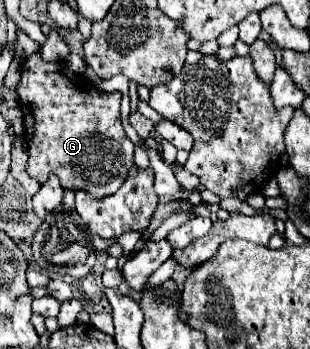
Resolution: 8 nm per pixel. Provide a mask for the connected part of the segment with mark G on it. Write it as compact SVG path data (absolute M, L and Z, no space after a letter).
M41 51L29 55L21 65L21 81L17 85L19 107L25 117L25 135L27 135L27 151L29 163L27 173L45 183L51 173L55 173L63 187L71 189L87 189L95 197L107 197L119 189L123 177L127 177L127 169L133 165L133 141L127 137L121 125L121 93L103 93L91 87L85 79L73 75L65 61L45 61Z

